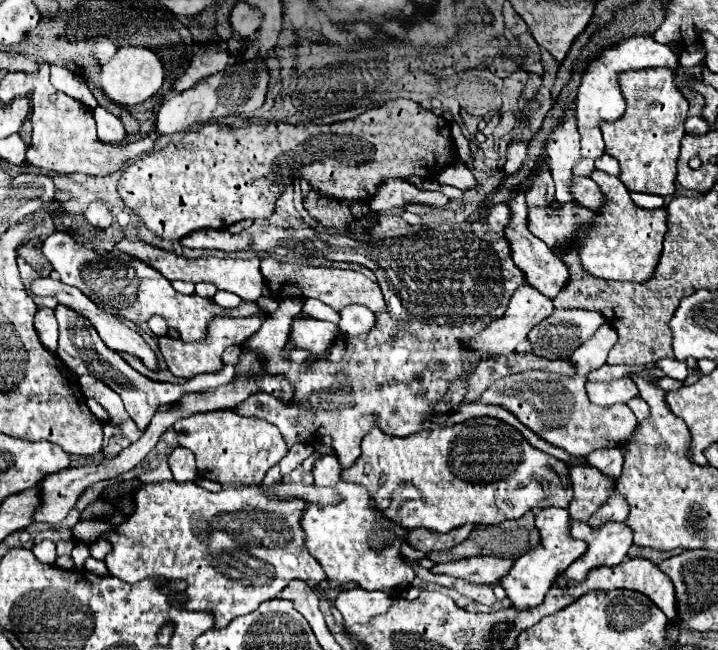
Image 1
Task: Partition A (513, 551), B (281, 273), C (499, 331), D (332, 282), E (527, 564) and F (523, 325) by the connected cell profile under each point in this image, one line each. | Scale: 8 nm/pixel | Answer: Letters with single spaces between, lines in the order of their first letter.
A
B D
C F
E

